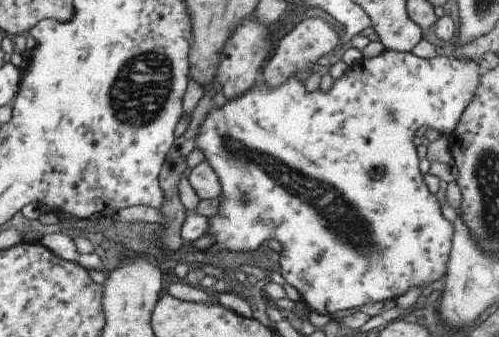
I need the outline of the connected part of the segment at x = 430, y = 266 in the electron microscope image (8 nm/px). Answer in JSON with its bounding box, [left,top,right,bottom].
[195,50,481,319]

